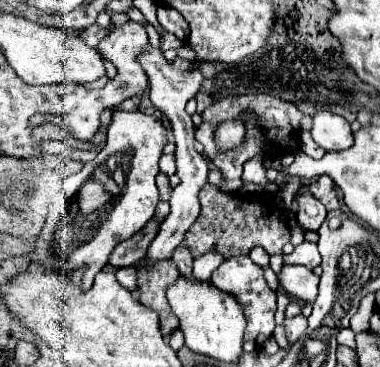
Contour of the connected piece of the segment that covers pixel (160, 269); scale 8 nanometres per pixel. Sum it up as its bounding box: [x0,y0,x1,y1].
[137,260,179,336]

